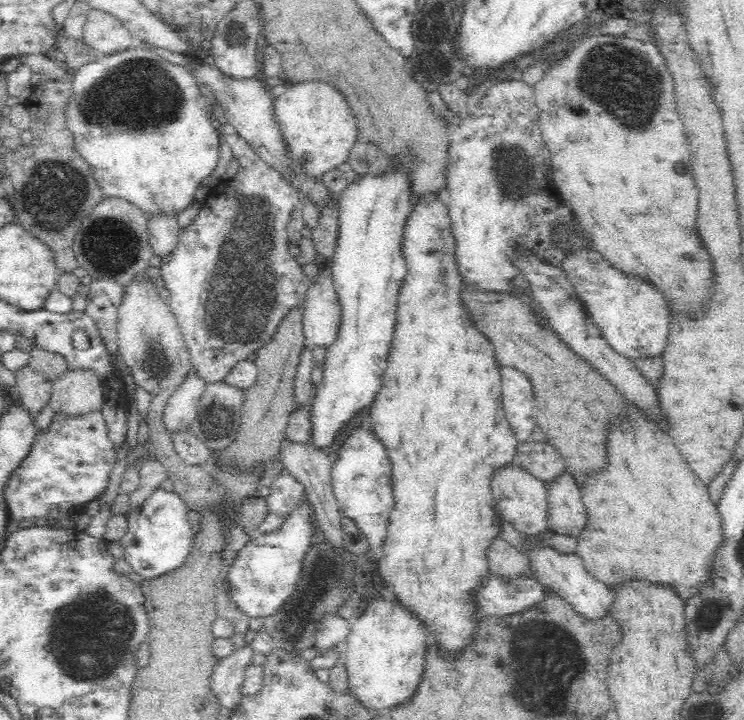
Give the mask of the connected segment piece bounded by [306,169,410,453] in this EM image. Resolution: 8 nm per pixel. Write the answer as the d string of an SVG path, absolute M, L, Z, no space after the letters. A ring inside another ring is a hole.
M391 170L391 174L384 179L374 179L374 177L362 177L358 182L350 184L342 194L340 200L340 228L339 236L337 240L336 249L332 256L332 262L330 262L330 269L328 270L333 278L333 283L336 289L336 294L338 295L341 307L342 307L342 324L337 336L337 339L329 344L328 352L326 356L326 364L324 365L323 377L320 379L319 383L315 383L315 396L312 400L312 405L309 407L308 411L308 422L310 427L310 436L307 442L307 446L313 448L318 452L327 451L340 440L340 436L344 434L344 430L350 426L350 422L364 410L364 408L371 407L371 404L375 402L377 394L382 390L382 383L384 372L388 368L388 358L389 352L392 348L392 340L394 340L396 332L396 316L397 316L397 302L398 296L400 294L400 288L402 288L402 281L405 275L406 264L403 256L403 230L405 228L406 214L409 209L408 198L410 198L410 193L408 193L408 181L402 173L396 173L395 170Z

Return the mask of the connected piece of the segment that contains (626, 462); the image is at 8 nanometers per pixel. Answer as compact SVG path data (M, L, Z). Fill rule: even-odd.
M635 408L631 410L631 413L632 416L630 419L634 418L634 420L627 423L628 428L617 427L612 430L608 444L608 461L610 461L610 466L602 474L589 479L588 483L583 488L580 488L589 516L585 526L586 530L584 530L584 534L577 540L576 554L583 560L584 566L590 571L593 578L598 583L605 584L612 592L630 587L631 583L640 582L652 584L653 587L668 589L669 592L676 594L676 597L680 599L686 608L694 599L714 591L714 556L716 556L718 549L722 546L722 542L724 542L722 515L718 511L717 503L712 500L708 485L704 484L698 478L693 468L679 453L672 437L664 435L655 424L650 425Z

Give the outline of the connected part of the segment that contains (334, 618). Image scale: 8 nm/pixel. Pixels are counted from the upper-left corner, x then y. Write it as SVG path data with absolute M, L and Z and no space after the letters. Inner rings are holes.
M328 612L320 616L316 622L315 643L318 643L320 650L334 648L344 645L350 635L351 621L344 620L342 616Z

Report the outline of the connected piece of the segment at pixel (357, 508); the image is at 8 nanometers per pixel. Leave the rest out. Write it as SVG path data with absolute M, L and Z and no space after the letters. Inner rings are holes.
M354 428L340 448L333 464L331 481L333 495L344 519L350 519L369 544L369 551L383 545L389 512L393 505L390 459L382 443L364 428Z

